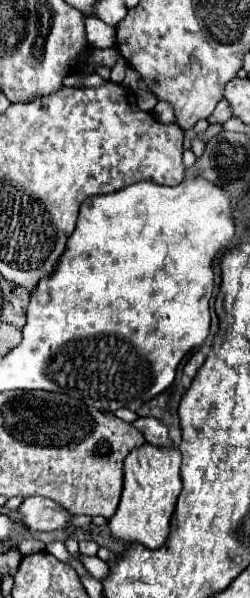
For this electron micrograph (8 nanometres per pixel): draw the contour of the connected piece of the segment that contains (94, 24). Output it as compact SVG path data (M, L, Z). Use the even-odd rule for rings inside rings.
M87 17L85 27L87 27L87 39L93 47L97 49L115 47L115 29L111 25L103 23L97 17Z

